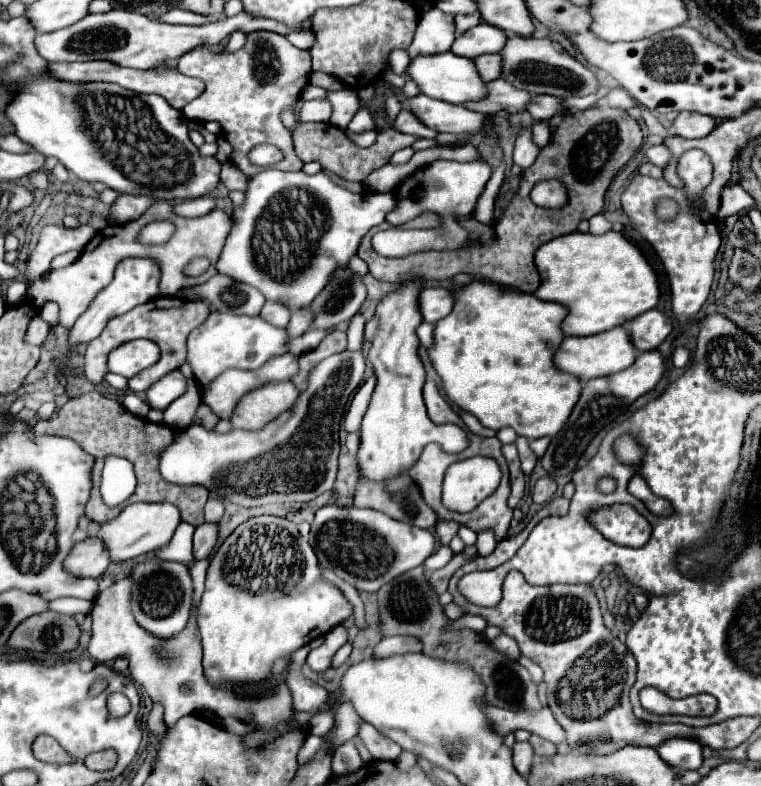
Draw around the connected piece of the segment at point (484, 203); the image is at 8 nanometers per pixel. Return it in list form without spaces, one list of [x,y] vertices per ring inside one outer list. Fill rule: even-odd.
[[[503,162],[493,170],[492,177],[477,201],[473,217],[483,224],[491,225],[495,220],[494,201],[505,178],[505,169],[506,164]]]

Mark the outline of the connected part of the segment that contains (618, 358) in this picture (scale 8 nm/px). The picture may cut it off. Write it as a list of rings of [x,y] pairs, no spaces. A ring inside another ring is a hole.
[[[614,327],[610,331],[590,335],[590,337],[564,337],[564,341],[554,351],[554,365],[560,371],[578,377],[580,381],[618,373],[628,365],[632,365],[634,359],[636,359],[636,349],[632,347],[630,337],[622,327]]]

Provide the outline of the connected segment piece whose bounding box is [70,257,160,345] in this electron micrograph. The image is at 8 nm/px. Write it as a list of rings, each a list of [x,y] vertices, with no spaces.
[[[136,257],[136,259],[124,259],[122,263],[118,263],[112,283],[94,297],[90,307],[80,315],[76,325],[70,329],[70,345],[90,343],[92,339],[96,339],[102,333],[102,329],[106,327],[106,323],[112,317],[124,315],[132,307],[146,303],[150,299],[156,299],[160,295],[158,283],[160,283],[160,265],[156,265],[156,261],[152,261],[148,257],[142,257],[142,259]]]

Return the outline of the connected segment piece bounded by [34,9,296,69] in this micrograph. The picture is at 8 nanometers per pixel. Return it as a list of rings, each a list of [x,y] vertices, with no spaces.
[[[110,11],[102,15],[90,13],[88,17],[80,19],[78,23],[52,31],[52,33],[40,33],[36,35],[36,51],[46,61],[90,61],[90,59],[108,59],[114,63],[122,63],[124,67],[134,69],[152,69],[158,65],[164,65],[172,59],[182,57],[190,49],[198,45],[216,45],[224,37],[228,37],[234,31],[251,33],[255,31],[269,31],[286,35],[296,29],[288,29],[282,23],[270,21],[270,19],[256,19],[252,21],[246,13],[238,13],[234,17],[226,17],[220,23],[206,23],[202,27],[186,27],[186,25],[166,25],[158,23],[154,19],[148,19],[140,13],[128,13],[128,11]]]

